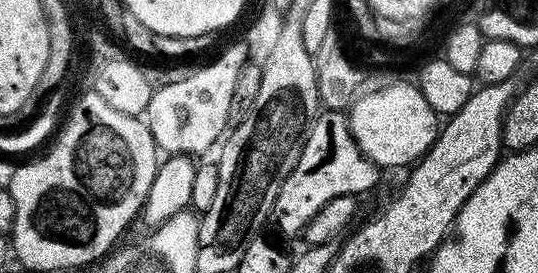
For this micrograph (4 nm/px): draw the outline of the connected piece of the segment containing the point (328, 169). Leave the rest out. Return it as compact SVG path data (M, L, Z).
M324 109L311 124L311 131L303 145L301 156L289 172L285 184L281 184L281 192L277 192L277 200L271 209L273 226L285 237L302 235L309 220L317 216L329 200L337 196L354 194L363 196L366 190L371 190L378 180L380 171L375 163L370 162L359 150L355 138L351 134L351 123L346 113L338 110Z

